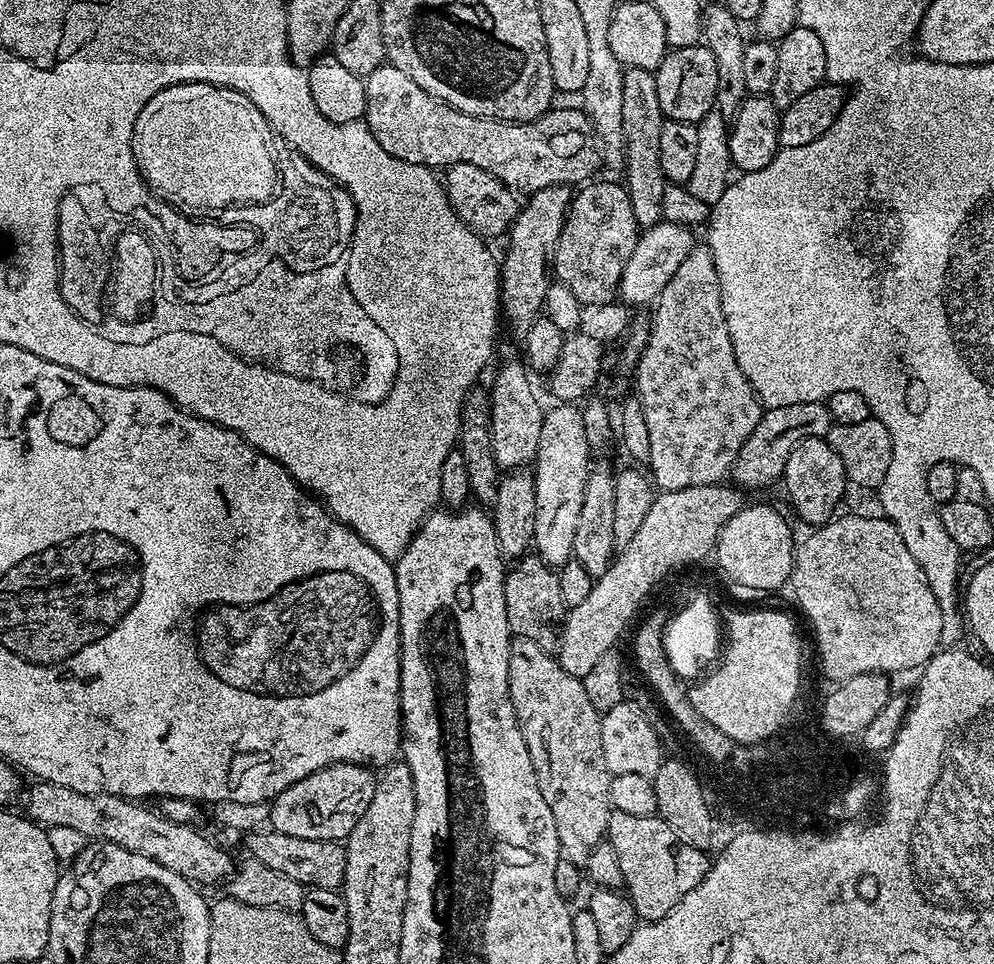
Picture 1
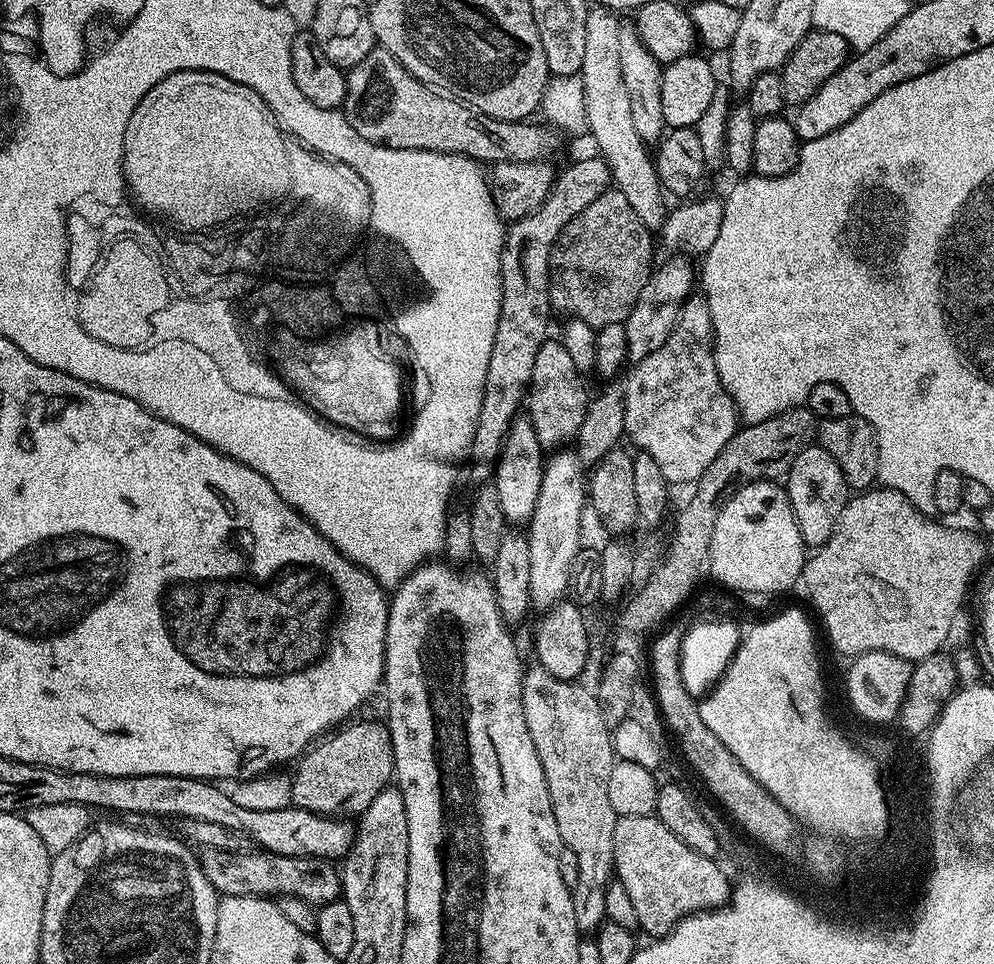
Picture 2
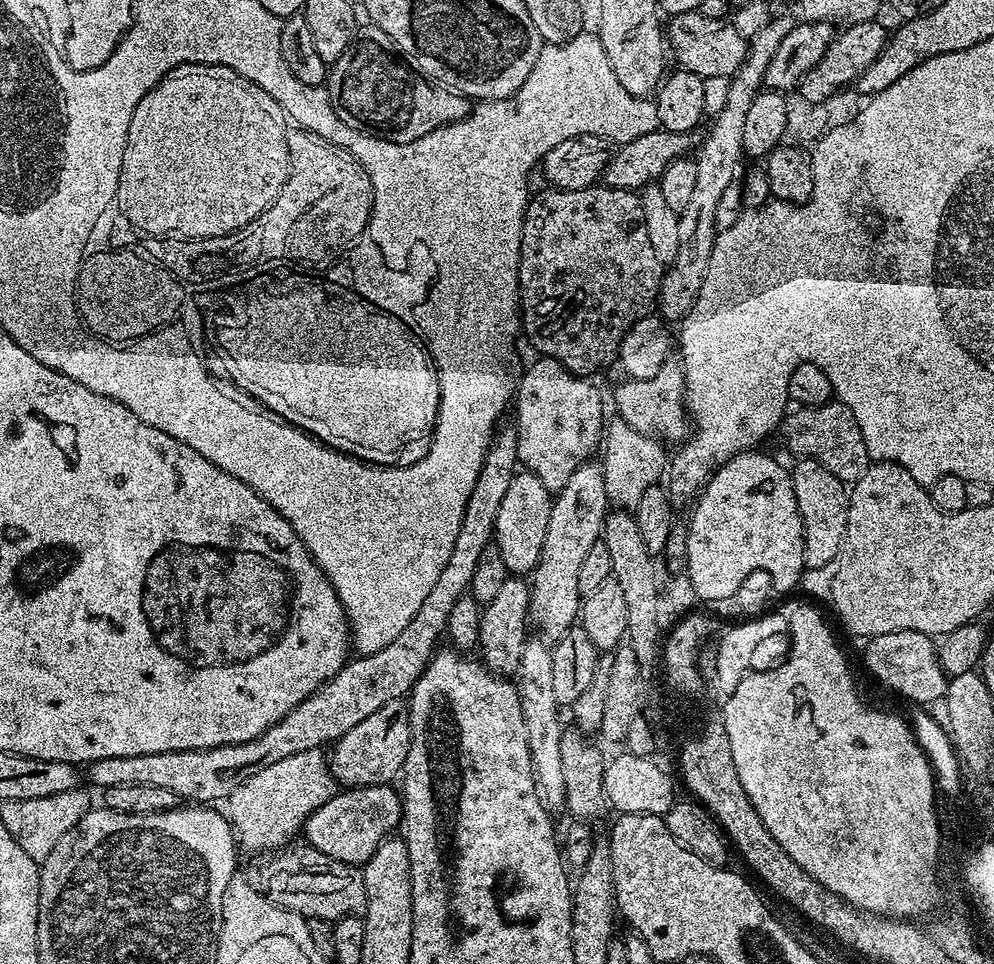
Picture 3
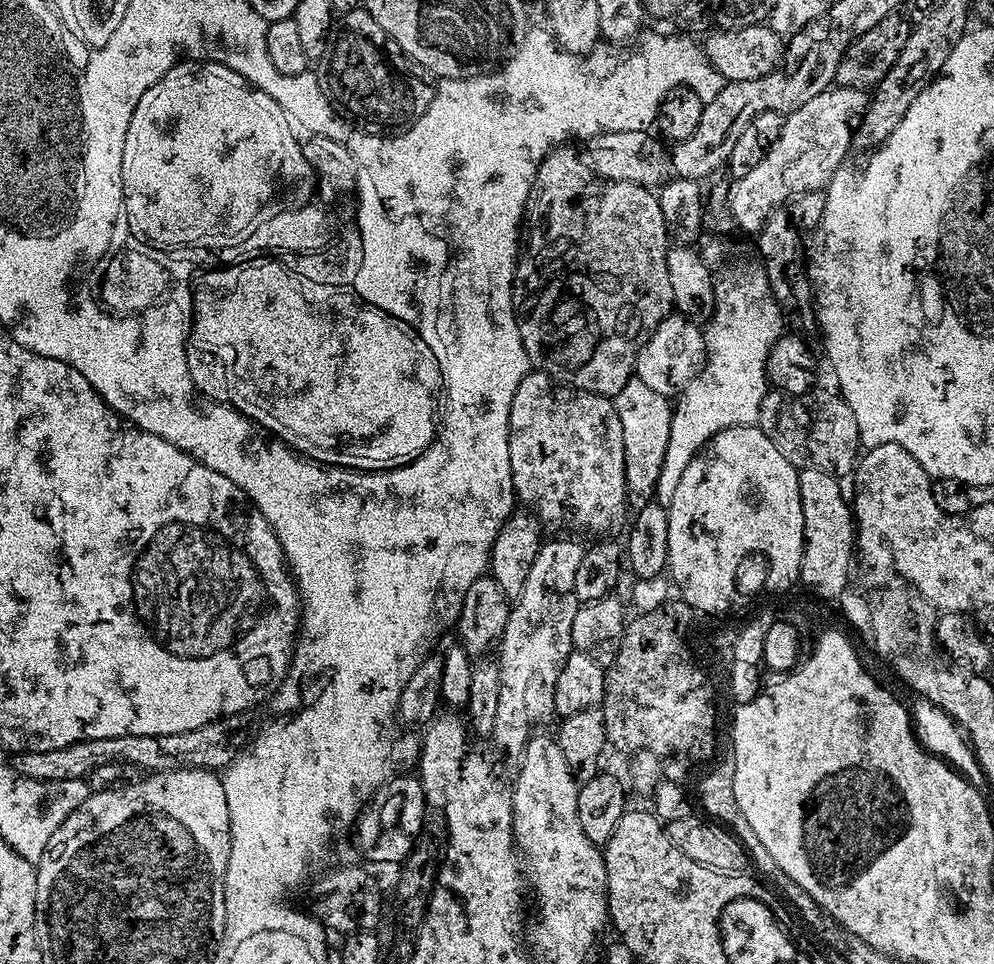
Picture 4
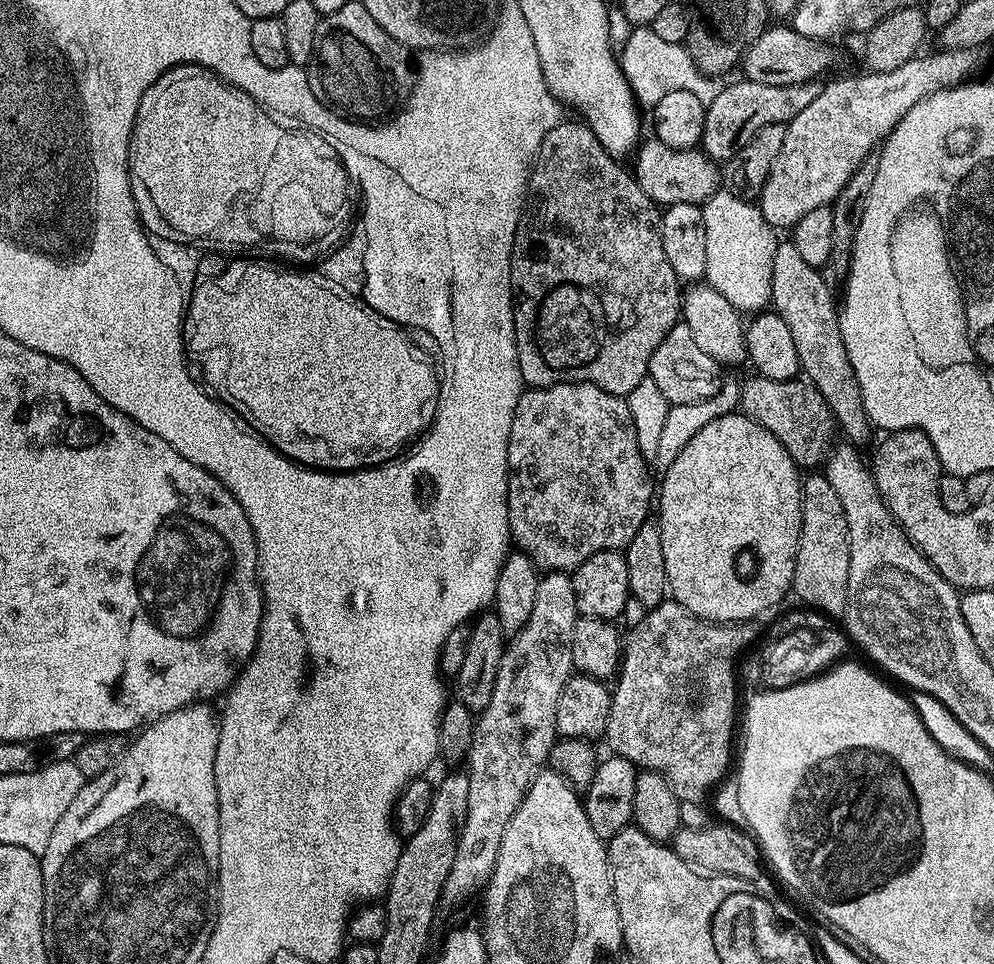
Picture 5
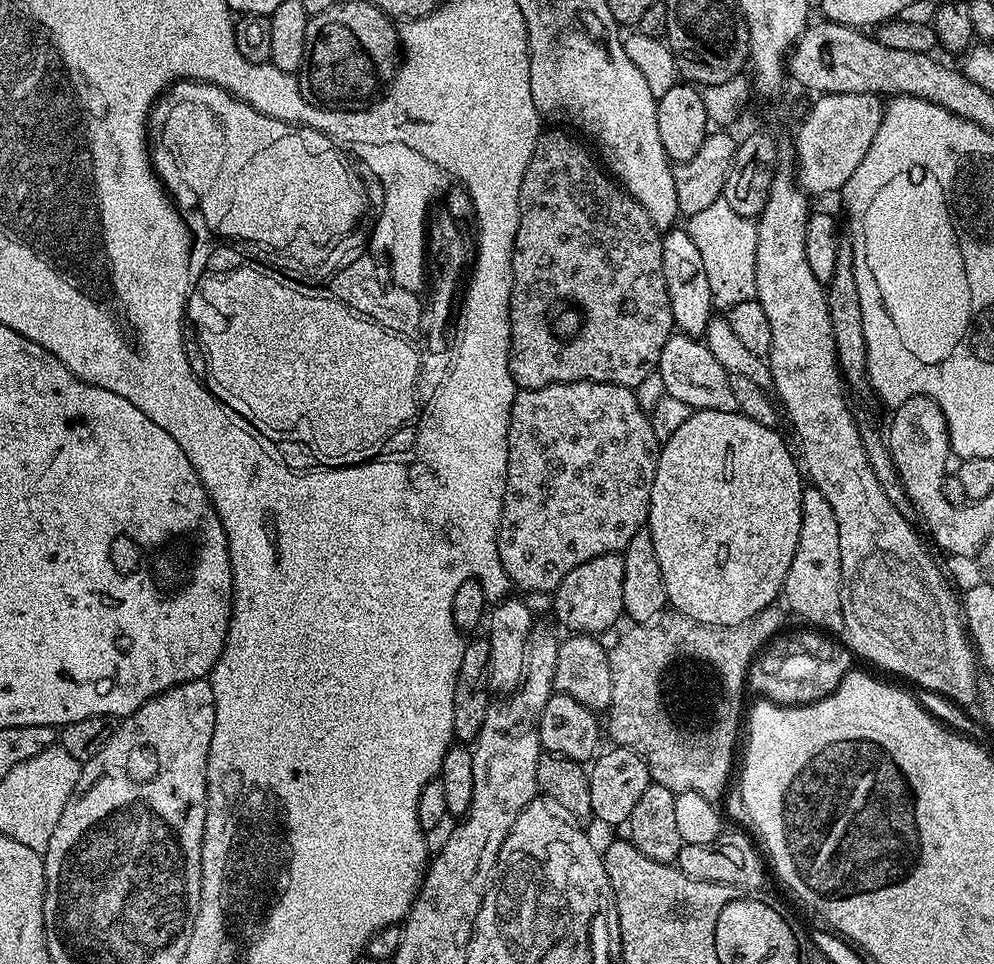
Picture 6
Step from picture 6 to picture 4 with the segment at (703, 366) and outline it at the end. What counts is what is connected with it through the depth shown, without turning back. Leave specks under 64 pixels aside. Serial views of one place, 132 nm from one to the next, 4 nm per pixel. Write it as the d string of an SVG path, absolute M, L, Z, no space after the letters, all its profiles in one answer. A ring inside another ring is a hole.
M669 314L658 322L654 334L642 346L636 359L634 376L646 382L658 394L672 398L704 369L704 333L695 319ZM697 324L697 325L696 325Z

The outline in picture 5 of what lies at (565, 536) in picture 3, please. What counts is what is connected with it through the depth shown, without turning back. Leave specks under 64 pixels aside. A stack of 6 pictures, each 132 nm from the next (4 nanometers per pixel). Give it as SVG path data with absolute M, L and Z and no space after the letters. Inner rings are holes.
M566 572L543 573L538 582L538 595L534 598L534 611L526 626L518 630L505 643L501 665L498 666L490 704L479 713L472 745L468 751L466 771L470 778L470 798L466 806L466 822L460 828L458 854L454 854L454 866L446 874L446 886L442 886L441 905L446 909L464 904L472 895L487 885L498 858L498 846L502 846L502 834L510 826L510 818L518 810L533 776L547 761L552 745L556 743L554 710L558 706L558 694L566 686L568 677L573 675L572 635L578 619L572 578Z

